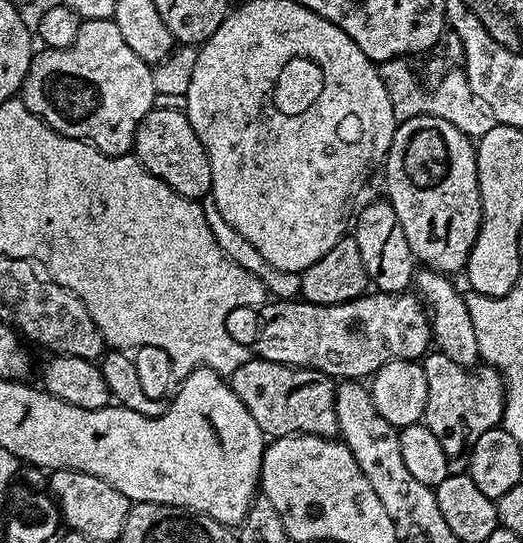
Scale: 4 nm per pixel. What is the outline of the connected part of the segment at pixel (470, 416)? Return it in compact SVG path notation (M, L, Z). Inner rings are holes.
M431 352L422 359L425 384L429 384L427 407L423 413L425 424L441 443L447 457L447 468L452 474L466 471L471 446L485 432L496 429L503 420L505 383L498 369L486 364L468 368L453 364L449 356Z

